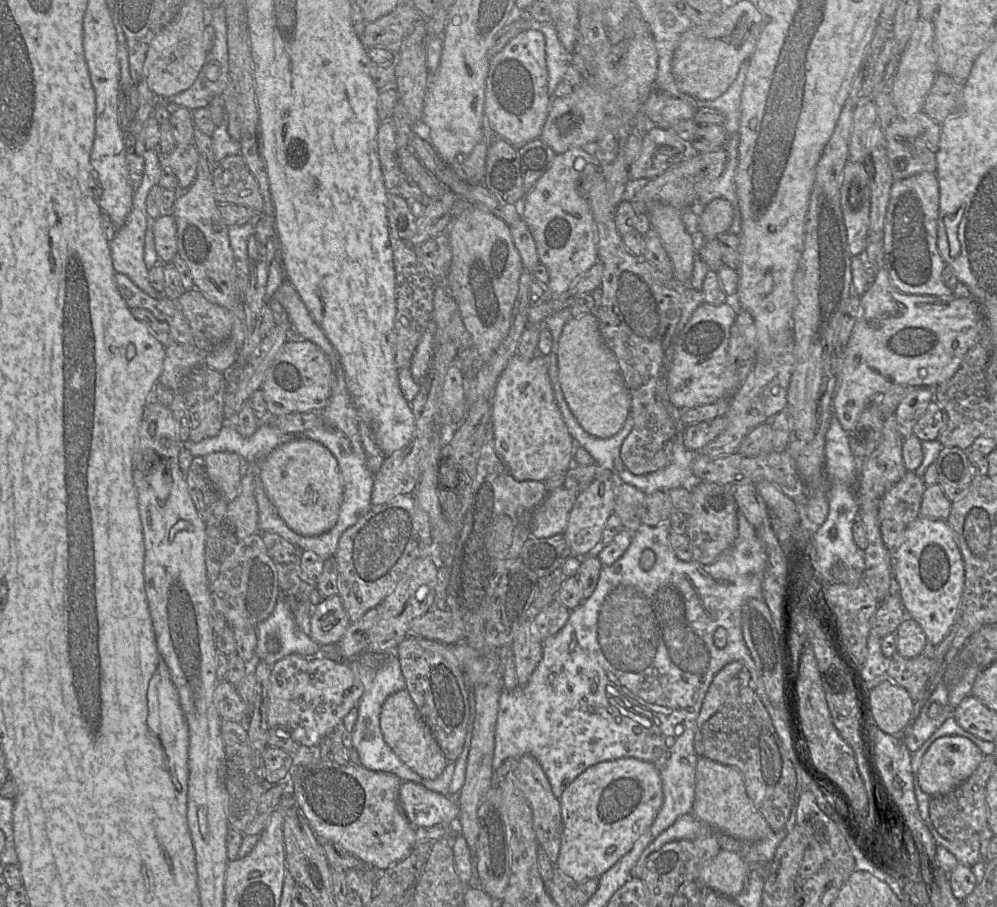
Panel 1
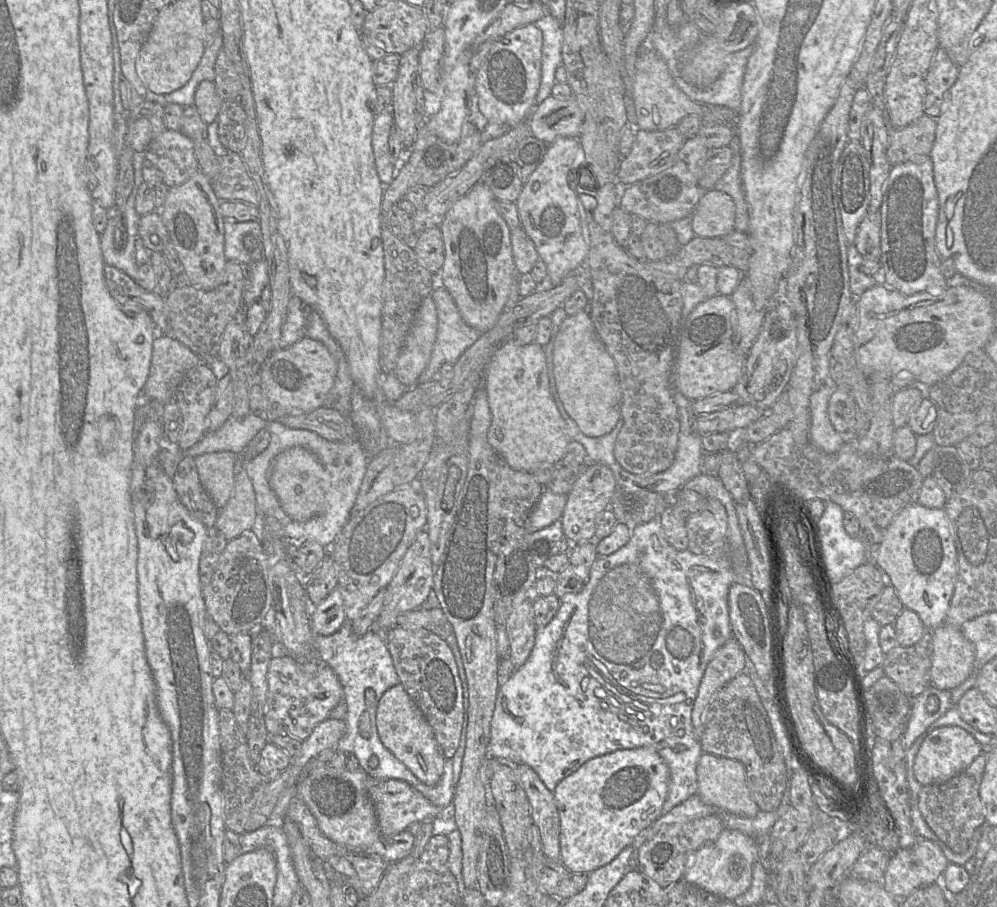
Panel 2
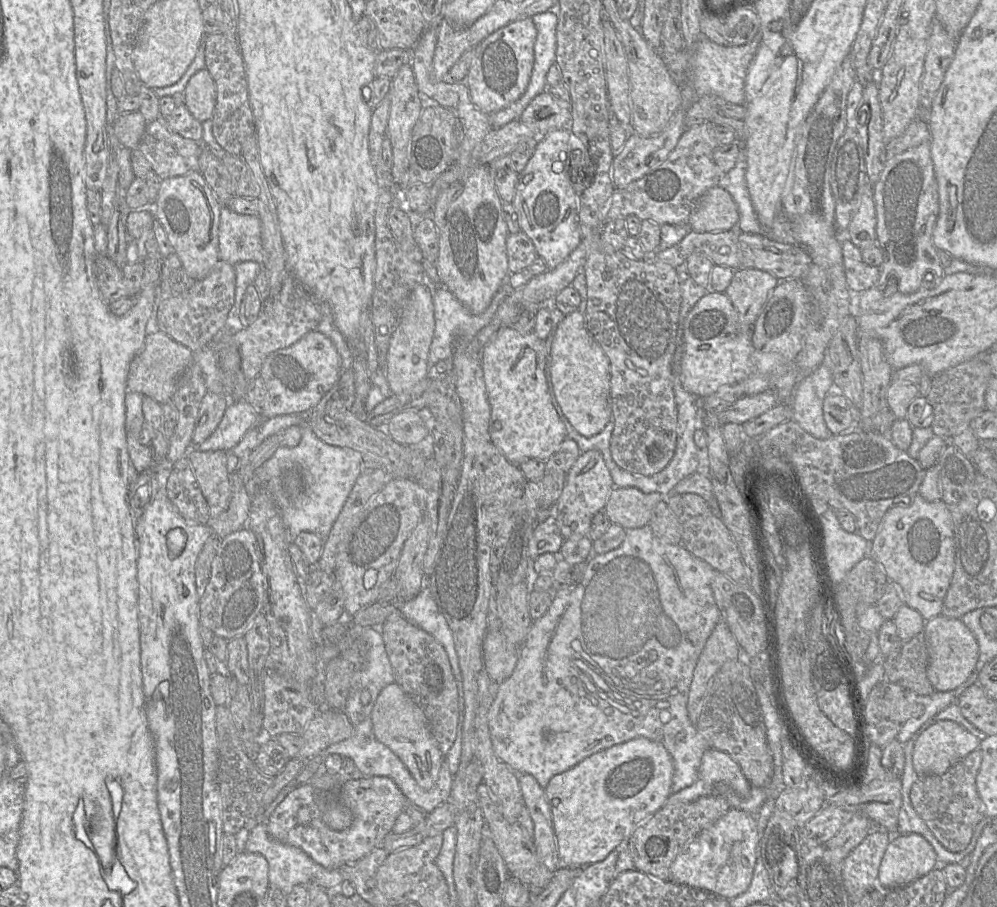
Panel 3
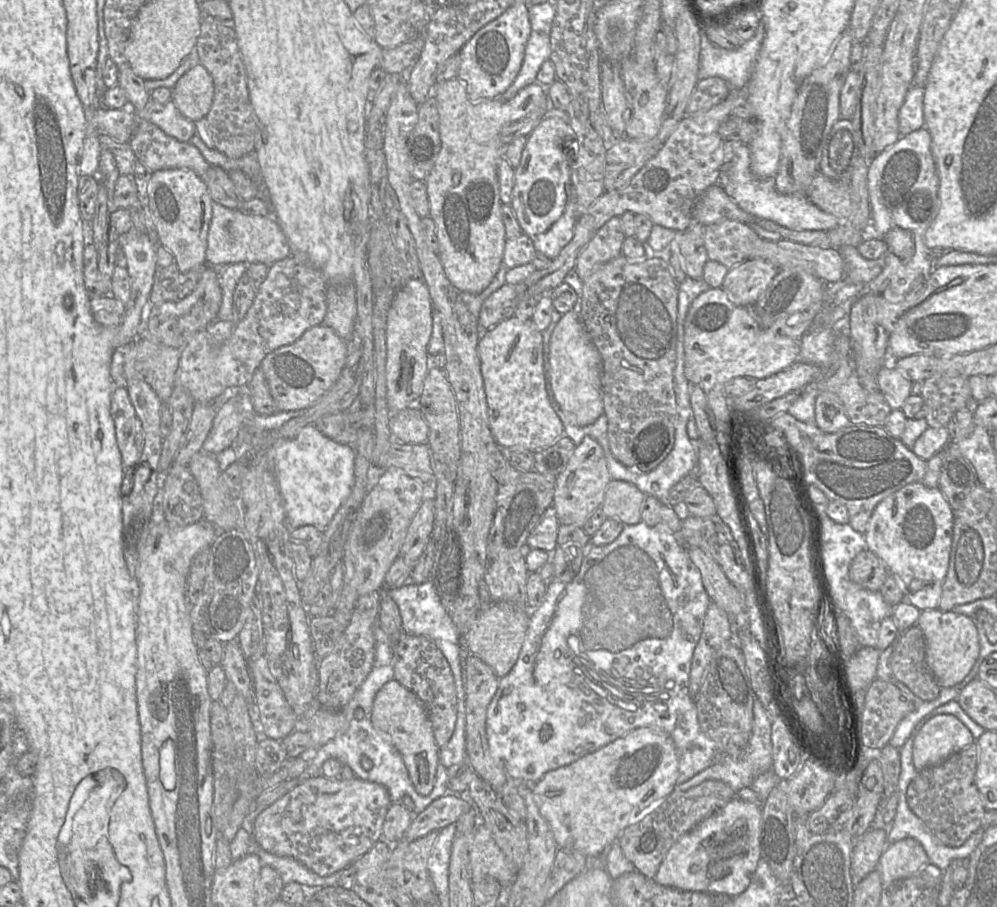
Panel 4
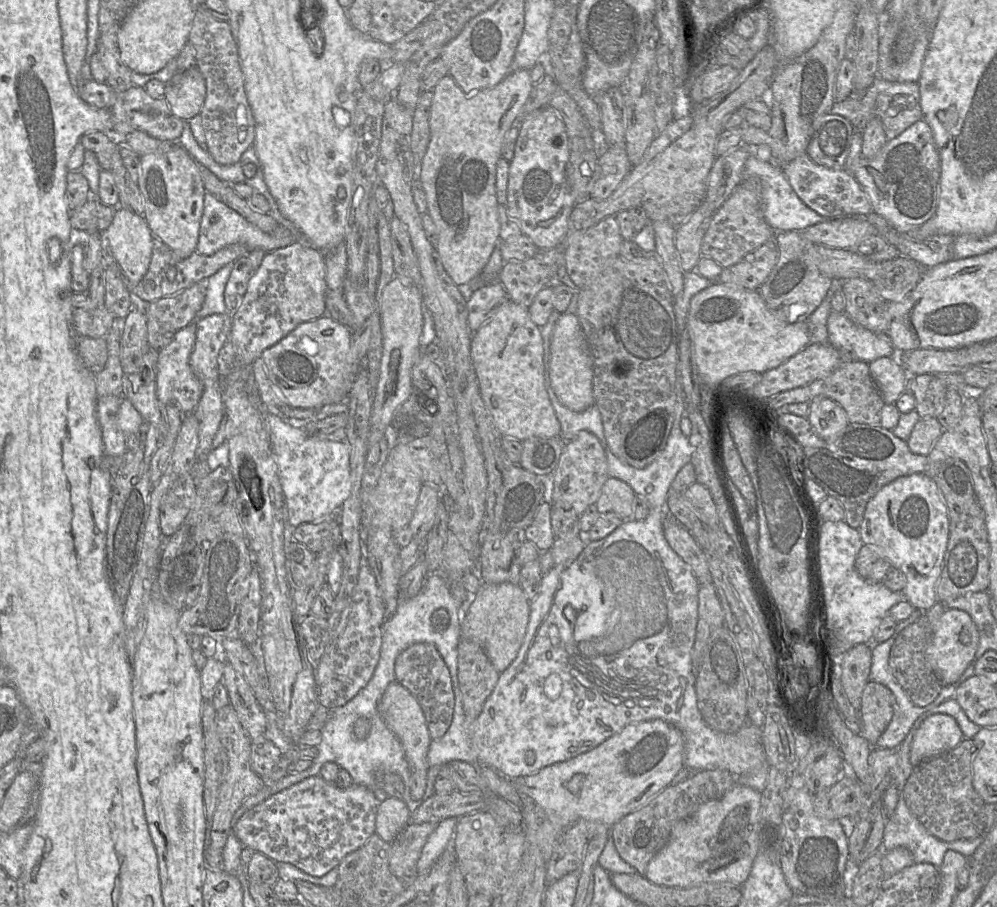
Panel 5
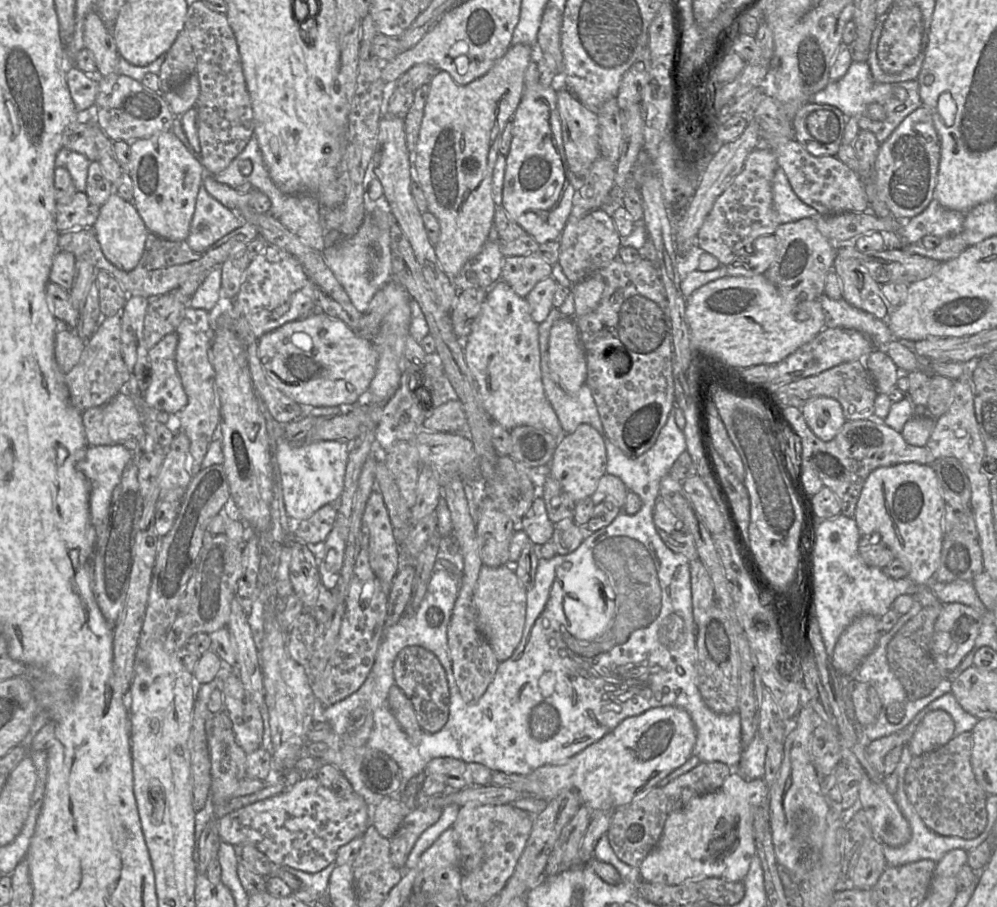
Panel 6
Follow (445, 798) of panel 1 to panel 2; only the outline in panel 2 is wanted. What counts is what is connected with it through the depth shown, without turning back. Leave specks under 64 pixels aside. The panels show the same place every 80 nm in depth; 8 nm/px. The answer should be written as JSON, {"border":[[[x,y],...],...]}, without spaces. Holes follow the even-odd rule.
{"border":[[[380,780],[369,789],[369,796],[383,835],[402,832],[414,822],[432,821],[443,811],[402,780]]]}

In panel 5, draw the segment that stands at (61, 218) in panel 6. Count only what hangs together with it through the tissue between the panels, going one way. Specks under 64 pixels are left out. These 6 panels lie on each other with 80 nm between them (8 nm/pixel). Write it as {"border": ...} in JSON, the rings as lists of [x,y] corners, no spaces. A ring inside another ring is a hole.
{"border":[[[93,195],[81,207],[70,210],[70,224],[73,229],[103,232],[110,226],[115,212],[116,207],[102,204]]]}

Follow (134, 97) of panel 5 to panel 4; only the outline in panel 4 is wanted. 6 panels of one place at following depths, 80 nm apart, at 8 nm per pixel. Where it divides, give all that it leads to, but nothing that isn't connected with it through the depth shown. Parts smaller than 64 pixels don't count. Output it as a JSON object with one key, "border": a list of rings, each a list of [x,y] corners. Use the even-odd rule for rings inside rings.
{"border":[[[150,99],[146,106],[136,113],[138,119],[155,124],[165,134],[180,142],[189,142],[196,133],[195,123],[184,117],[171,100],[161,104]]]}

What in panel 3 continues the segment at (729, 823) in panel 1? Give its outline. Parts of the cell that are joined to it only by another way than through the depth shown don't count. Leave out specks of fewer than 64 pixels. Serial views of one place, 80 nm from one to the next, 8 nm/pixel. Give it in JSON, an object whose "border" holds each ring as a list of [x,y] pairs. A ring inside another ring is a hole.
{"border":[[[707,749],[701,759],[699,778],[715,787],[727,785],[742,798],[750,795],[751,785],[741,767],[725,752]]]}

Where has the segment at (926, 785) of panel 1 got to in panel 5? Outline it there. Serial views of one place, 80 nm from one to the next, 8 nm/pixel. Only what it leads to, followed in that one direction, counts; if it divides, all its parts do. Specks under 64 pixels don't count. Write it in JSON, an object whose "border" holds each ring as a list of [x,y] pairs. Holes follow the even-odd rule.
{"border":[[[947,714],[928,716],[916,731],[910,750],[910,762],[913,766],[940,756],[955,748],[964,735],[957,721]]]}

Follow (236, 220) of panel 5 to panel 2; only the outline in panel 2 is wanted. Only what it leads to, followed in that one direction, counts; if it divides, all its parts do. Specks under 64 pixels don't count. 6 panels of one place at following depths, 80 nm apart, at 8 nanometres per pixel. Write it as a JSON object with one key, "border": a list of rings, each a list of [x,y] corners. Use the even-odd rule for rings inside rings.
{"border":[[[224,219],[224,231],[224,253],[227,261],[234,261],[243,265],[251,264],[250,250],[245,247],[244,238],[252,236],[256,240],[256,243],[258,239],[262,239],[259,221],[238,222]]]}

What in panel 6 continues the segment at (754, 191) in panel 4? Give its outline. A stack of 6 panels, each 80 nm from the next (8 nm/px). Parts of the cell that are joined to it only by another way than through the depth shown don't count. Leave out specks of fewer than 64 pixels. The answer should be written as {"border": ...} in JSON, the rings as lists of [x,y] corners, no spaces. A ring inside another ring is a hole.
{"border":[[[781,167],[775,171],[772,182],[773,206],[779,224],[795,222],[803,218],[818,218],[817,210],[805,204],[793,191]]]}

